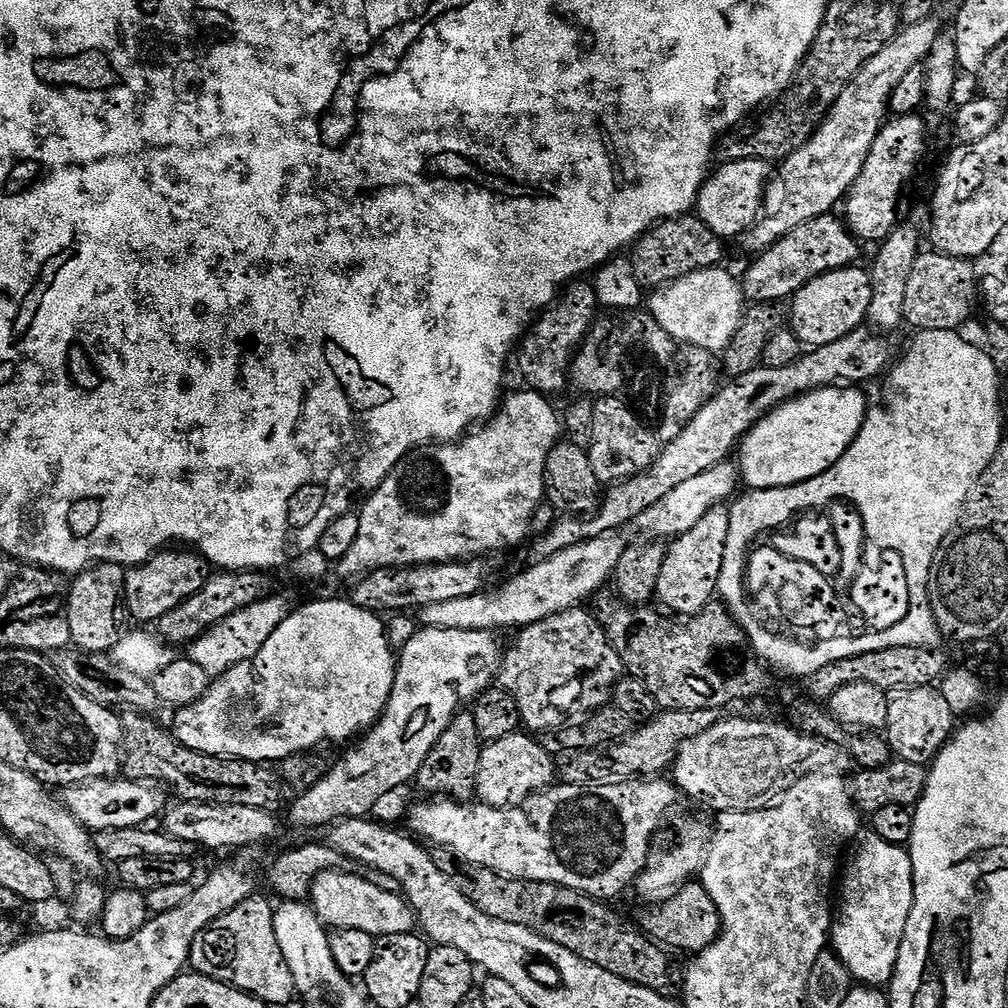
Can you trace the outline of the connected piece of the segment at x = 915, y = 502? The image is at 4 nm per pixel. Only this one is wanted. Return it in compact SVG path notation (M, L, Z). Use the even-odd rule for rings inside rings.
M930 330L929 332L917 331L916 341L909 348L904 358L891 369L892 374L884 384L884 397L880 405L869 407L867 416L864 417L864 425L860 427L859 434L854 442L846 450L842 458L834 466L830 466L828 484L813 484L811 480L796 484L793 488L780 488L780 496L788 496L788 504L794 504L800 509L800 504L810 505L812 510L819 509L816 500L822 506L828 506L831 500L849 500L851 507L859 512L861 522L865 524L867 539L875 544L888 544L888 548L900 548L904 552L904 561L907 563L908 579L912 586L912 592L928 592L930 582L930 570L934 566L934 558L940 553L940 543L957 530L956 517L963 513L966 508L965 494L968 492L968 484L974 483L974 479L981 473L981 468L988 468L990 462L995 458L996 452L1000 450L1001 443L1005 439L1004 424L1000 421L1000 384L1001 377L997 375L995 364L991 355L983 347L971 344L968 340L960 337L959 331Z

